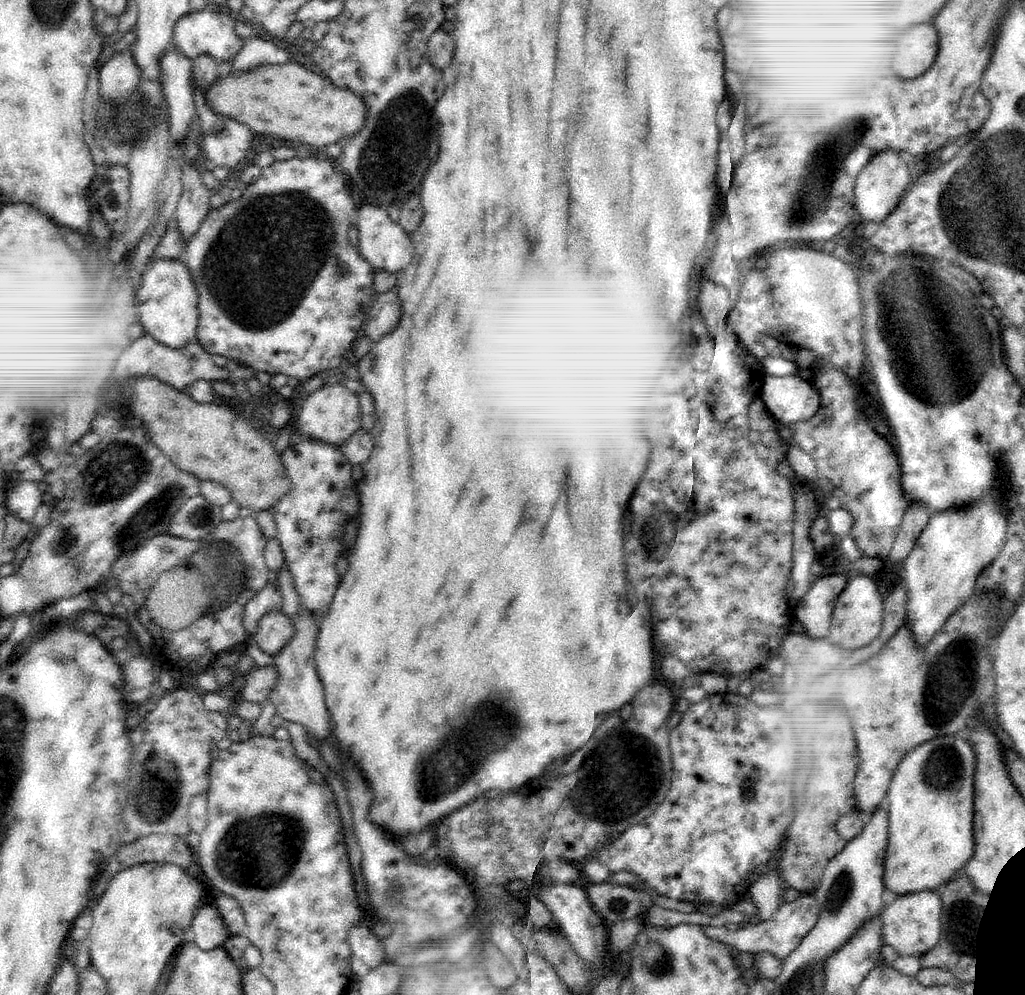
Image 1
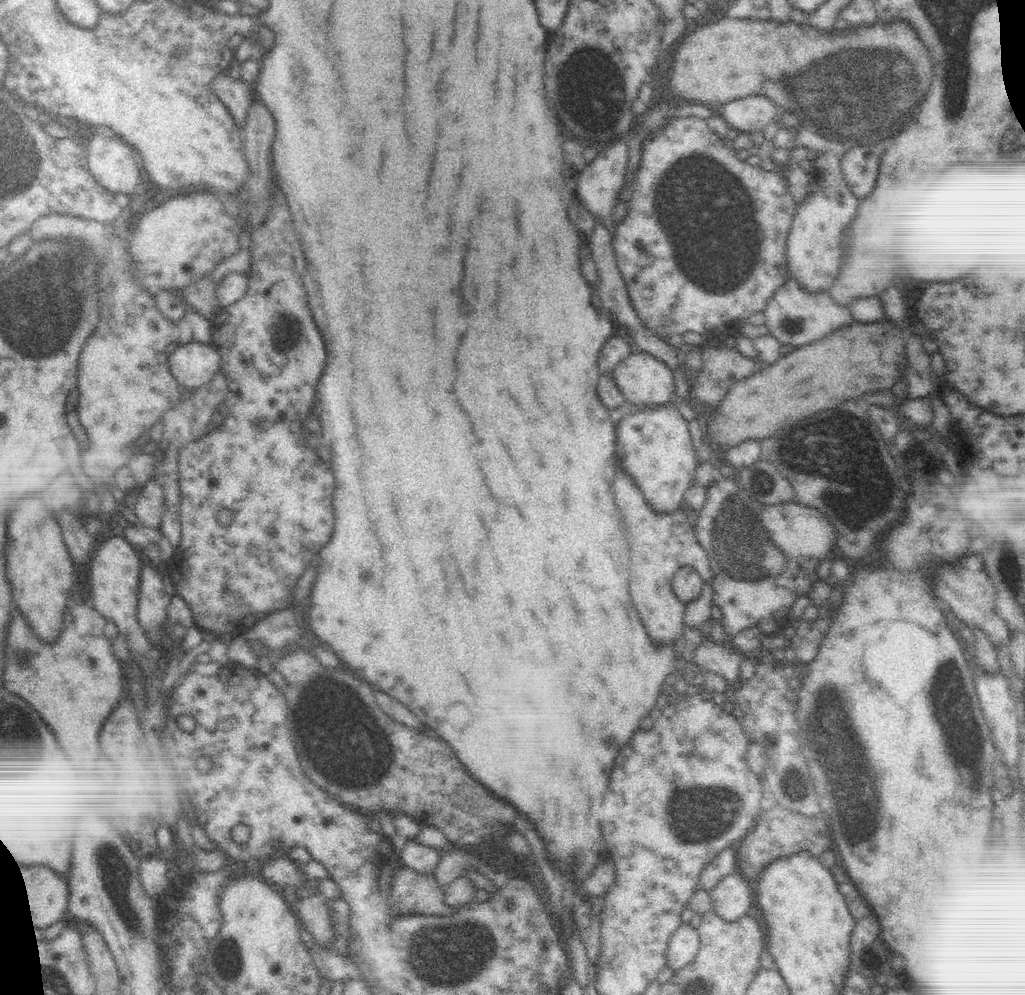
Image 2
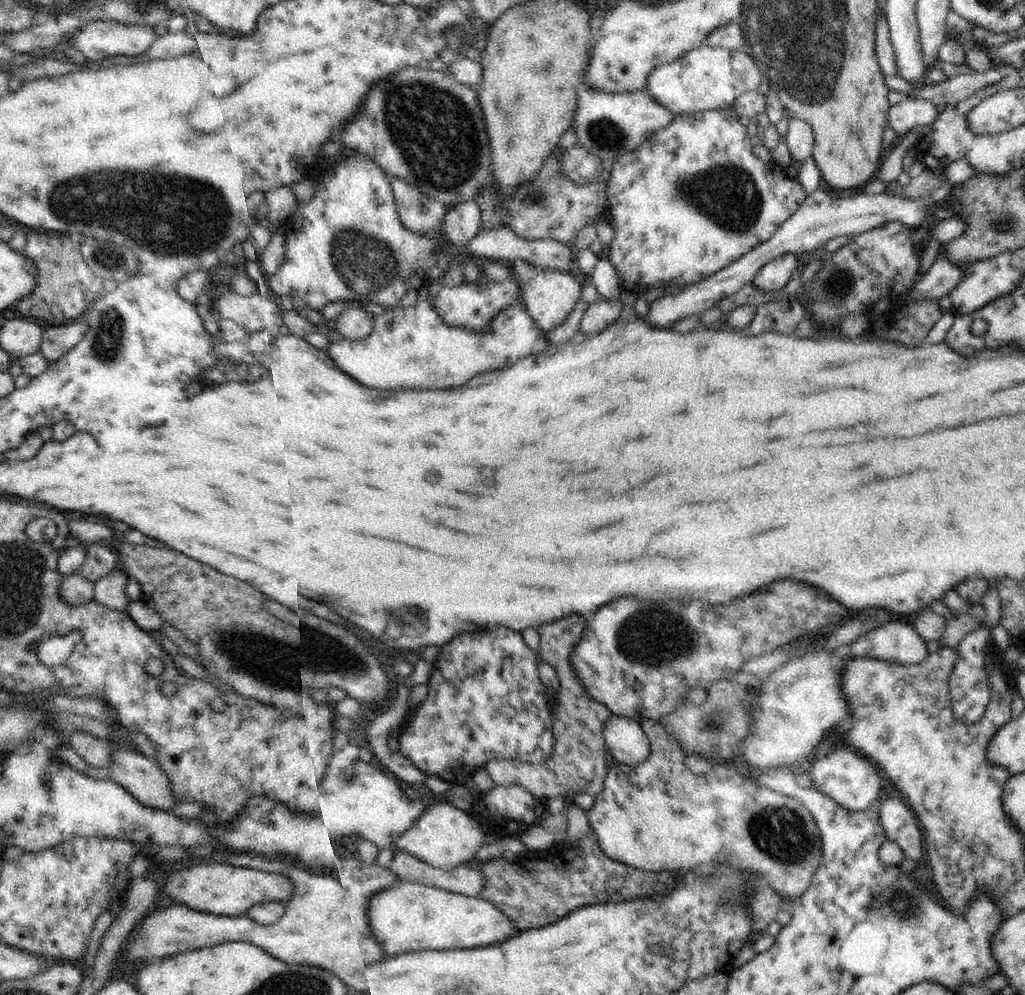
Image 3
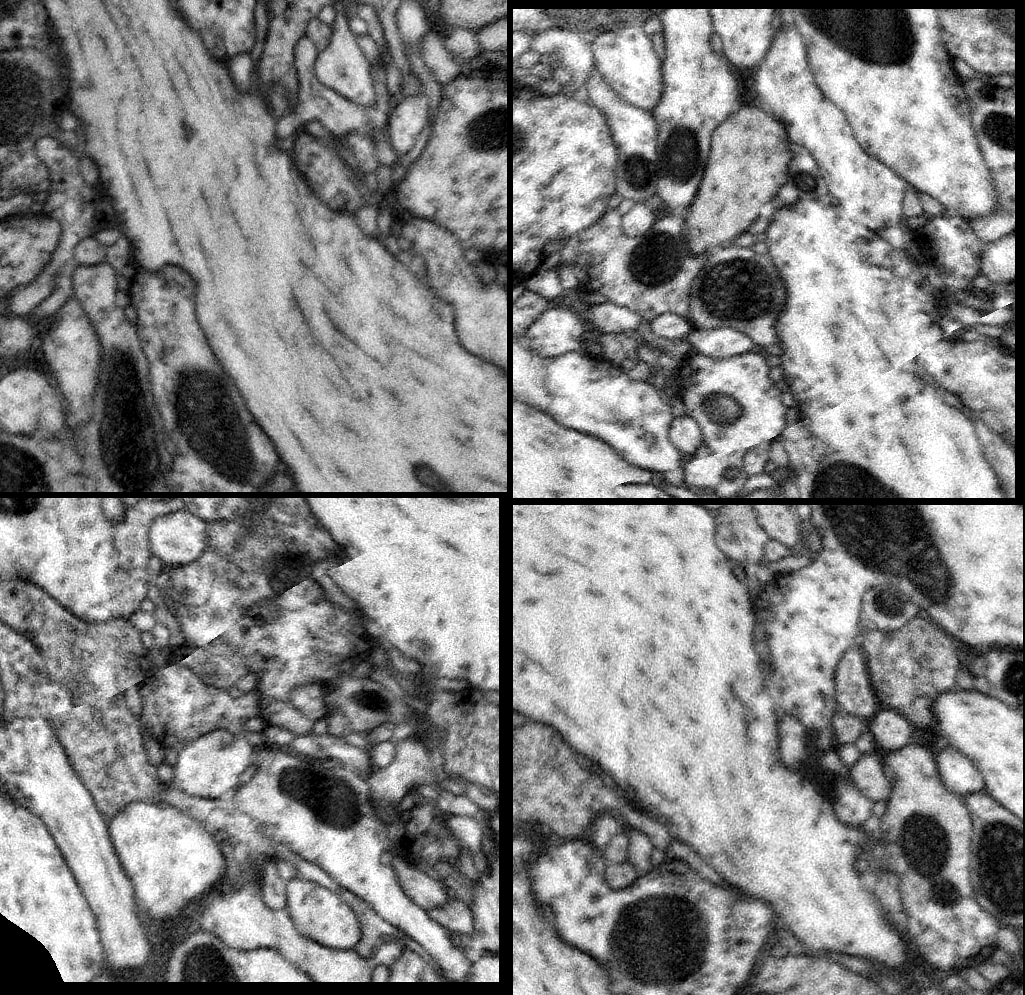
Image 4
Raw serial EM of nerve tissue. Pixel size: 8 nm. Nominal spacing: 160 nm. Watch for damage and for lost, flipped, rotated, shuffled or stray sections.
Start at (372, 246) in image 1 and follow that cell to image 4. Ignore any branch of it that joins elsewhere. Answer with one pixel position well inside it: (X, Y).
(406, 117)

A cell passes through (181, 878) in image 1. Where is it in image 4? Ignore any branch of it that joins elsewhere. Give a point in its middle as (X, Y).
(1010, 754)

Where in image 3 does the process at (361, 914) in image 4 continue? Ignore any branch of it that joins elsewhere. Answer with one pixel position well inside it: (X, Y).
(141, 897)

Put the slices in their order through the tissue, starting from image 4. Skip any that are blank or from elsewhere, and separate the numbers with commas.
4, 3, 2, 1

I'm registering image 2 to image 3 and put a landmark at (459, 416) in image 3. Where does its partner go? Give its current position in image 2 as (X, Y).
(566, 490)

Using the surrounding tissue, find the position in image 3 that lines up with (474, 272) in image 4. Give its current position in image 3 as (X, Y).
(644, 306)

